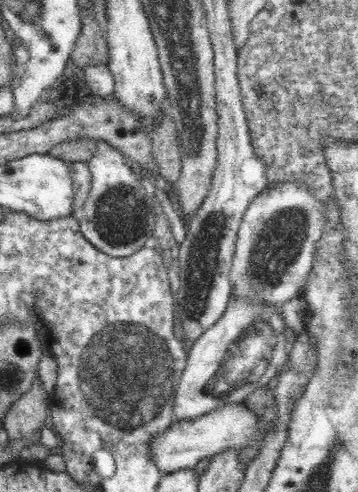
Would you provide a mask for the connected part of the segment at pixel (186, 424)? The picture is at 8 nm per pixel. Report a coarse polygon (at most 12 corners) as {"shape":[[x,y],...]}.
{"shape":[[245,400],[173,421],[150,444],[163,475],[261,437]]}

